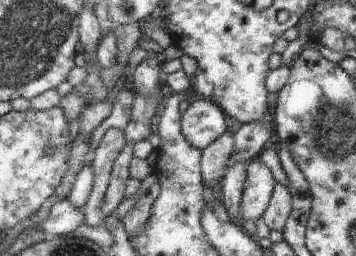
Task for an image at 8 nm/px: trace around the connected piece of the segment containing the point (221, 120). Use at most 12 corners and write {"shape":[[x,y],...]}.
{"shape":[[210,99],[182,114],[186,140],[206,150],[227,132],[226,113]]}

